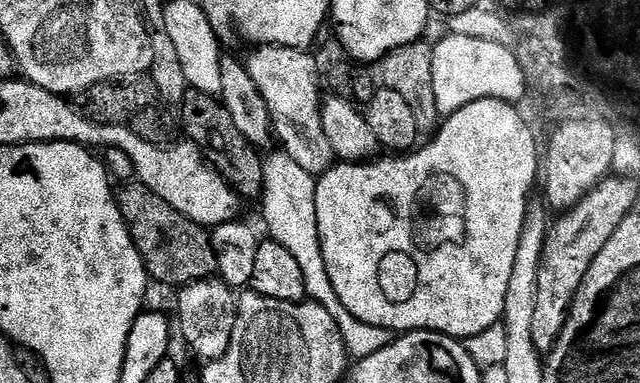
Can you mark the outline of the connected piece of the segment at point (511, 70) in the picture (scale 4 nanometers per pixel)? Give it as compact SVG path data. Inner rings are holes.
M445 35L443 41L432 47L433 94L437 96L440 117L452 116L457 110L478 100L505 100L519 102L529 85L514 51L494 42L478 38Z

